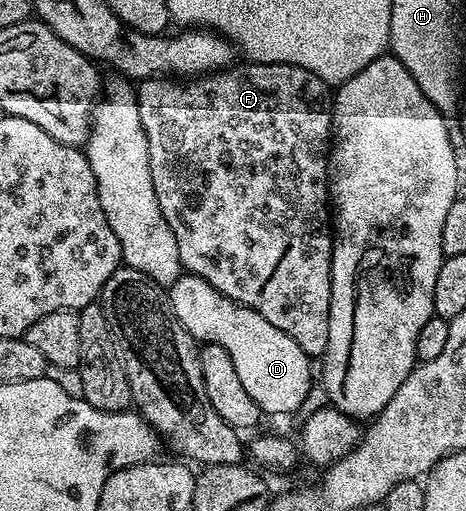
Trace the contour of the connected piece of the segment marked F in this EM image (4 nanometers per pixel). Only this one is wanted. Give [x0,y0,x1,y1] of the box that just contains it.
[136,63,333,359]

